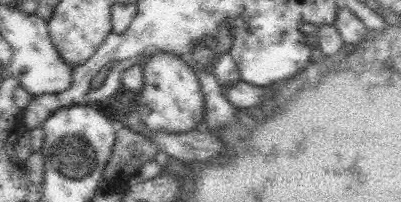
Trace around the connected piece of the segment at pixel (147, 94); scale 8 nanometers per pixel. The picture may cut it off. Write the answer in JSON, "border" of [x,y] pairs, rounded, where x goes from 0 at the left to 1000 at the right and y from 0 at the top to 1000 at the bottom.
{"border":[[[421,252],[377,272],[354,317],[362,421],[347,465],[347,495],[334,510],[334,540],[372,649],[451,658],[486,639],[506,599],[514,515],[499,391],[481,337],[456,282]]]}

